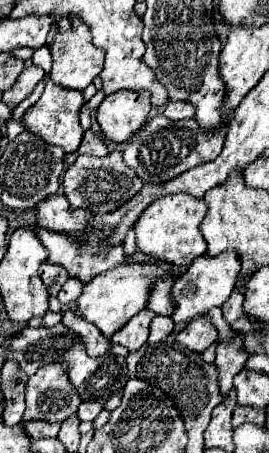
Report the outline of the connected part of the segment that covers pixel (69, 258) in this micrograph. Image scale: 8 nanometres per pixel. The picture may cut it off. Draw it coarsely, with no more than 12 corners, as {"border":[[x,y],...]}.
{"border":[[37,228],[47,260],[85,284],[125,262],[121,246],[99,250],[101,238],[79,242]]}

